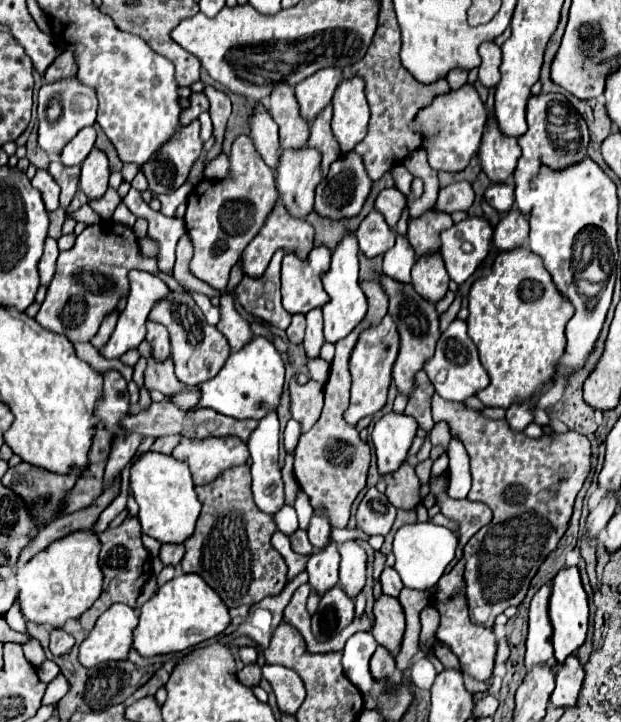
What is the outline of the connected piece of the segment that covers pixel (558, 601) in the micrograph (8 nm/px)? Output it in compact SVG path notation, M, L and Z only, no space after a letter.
M562 566L550 582L550 602L548 602L548 618L552 624L552 646L554 658L562 662L568 654L576 652L576 648L584 642L588 630L588 600L580 582L580 574L576 566Z

